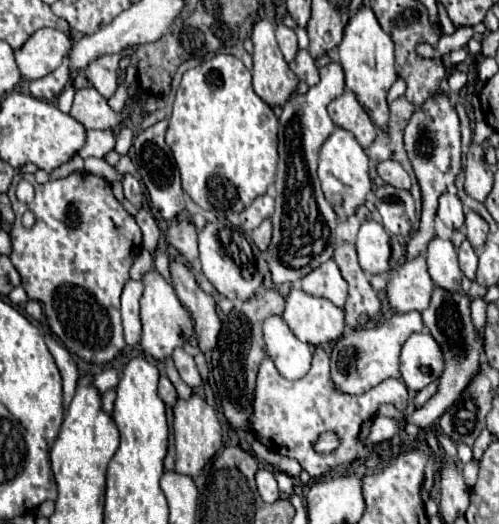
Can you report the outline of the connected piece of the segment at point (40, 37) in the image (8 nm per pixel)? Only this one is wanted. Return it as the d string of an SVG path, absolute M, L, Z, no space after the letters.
M56 28L36 30L16 52L16 62L24 80L38 80L54 72L70 52L74 38Z

